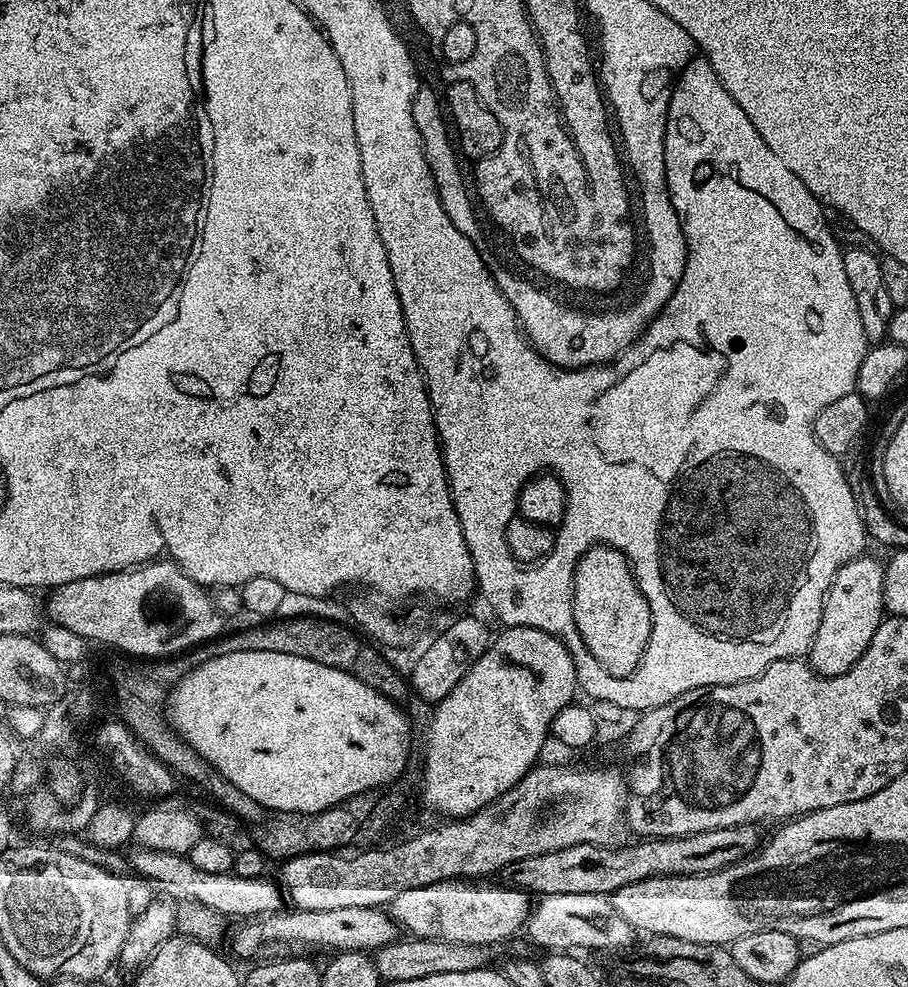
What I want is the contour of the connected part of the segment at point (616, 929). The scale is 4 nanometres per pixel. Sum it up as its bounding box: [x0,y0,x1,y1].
[526,894,637,952]

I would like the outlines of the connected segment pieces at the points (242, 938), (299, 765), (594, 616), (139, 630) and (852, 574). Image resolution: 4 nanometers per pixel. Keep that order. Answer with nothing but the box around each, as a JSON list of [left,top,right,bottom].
[[232,906,398,962],[166,650,414,814],[572,545,653,677],[44,558,225,658],[806,554,886,676]]

